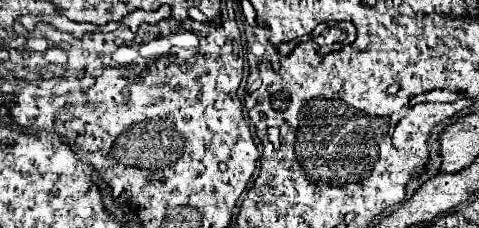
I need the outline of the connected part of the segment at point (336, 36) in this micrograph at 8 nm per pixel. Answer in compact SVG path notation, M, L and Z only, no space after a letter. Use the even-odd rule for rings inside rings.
M328 27L323 33L314 39L319 47L334 43L343 42L346 32L339 27Z

